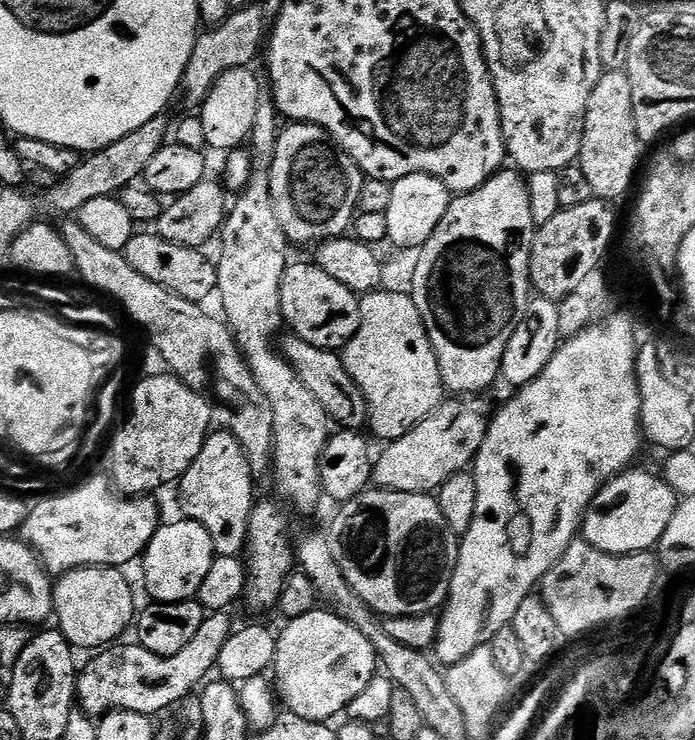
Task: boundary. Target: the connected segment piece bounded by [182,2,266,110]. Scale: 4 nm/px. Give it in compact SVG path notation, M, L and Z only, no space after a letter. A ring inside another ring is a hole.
M249 3L246 8L237 8L229 12L228 17L211 30L204 30L196 37L196 45L190 54L190 62L184 71L182 96L188 110L196 110L203 105L210 94L214 82L226 74L226 70L249 67L256 55L261 55L266 42L266 19L259 3Z

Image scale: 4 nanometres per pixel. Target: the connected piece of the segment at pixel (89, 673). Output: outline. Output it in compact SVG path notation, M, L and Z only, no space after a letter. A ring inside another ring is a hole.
M227 611L211 613L204 619L198 632L194 634L194 638L190 638L190 642L186 642L186 646L182 646L182 650L178 650L178 654L173 656L159 656L135 642L129 642L129 644L116 642L103 650L97 651L93 655L96 657L85 668L81 667L79 669L76 678L74 696L79 707L93 718L98 718L111 710L137 712L152 718L155 717L155 712L160 712L163 708L170 707L171 704L179 705L193 691L194 688L192 687L196 683L199 685L205 679L203 676L208 671L213 671L218 654L222 650L222 646L228 641L228 637L234 628L234 624L228 621L228 615Z

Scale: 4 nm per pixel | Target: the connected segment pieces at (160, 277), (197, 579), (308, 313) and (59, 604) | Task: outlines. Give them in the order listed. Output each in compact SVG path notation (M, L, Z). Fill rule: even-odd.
M144 230L130 238L123 253L126 262L130 262L130 266L134 266L138 274L142 274L142 278L158 282L158 286L178 294L178 298L186 298L190 302L200 304L208 295L216 292L216 264L208 261L201 249L178 246L166 238Z
M179 518L173 524L161 523L154 538L142 553L144 560L144 584L155 602L182 602L193 599L199 593L202 578L210 570L216 556L214 542L206 534L206 526L187 518Z
M314 262L308 264L289 263L280 287L280 305L284 324L310 346L329 350L342 350L354 338L360 325L360 296L351 292L342 282L330 278Z
M81 566L65 572L55 581L52 589L52 607L58 630L73 649L100 650L119 641L124 631L129 631L138 611L138 603L132 597L132 588L119 567L98 568Z

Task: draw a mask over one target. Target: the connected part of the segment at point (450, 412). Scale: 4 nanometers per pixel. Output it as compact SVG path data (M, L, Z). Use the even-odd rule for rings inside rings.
M448 398L425 420L418 422L402 438L391 441L384 453L375 457L371 483L388 492L435 493L455 472L463 472L475 461L478 450L488 433L490 408L484 398Z

